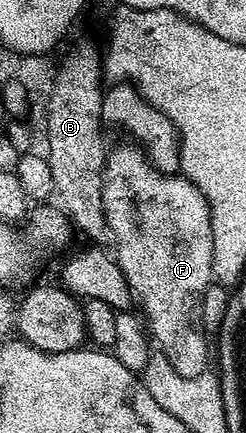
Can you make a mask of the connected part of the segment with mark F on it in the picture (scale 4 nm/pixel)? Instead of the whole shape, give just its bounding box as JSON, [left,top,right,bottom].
[102,144,214,378]

